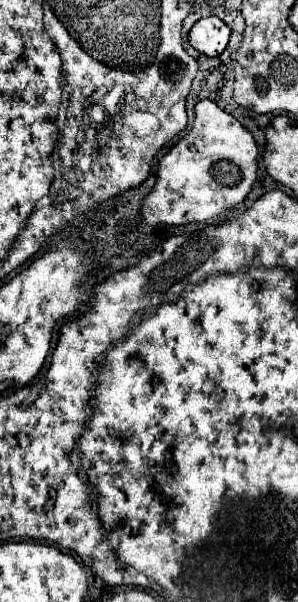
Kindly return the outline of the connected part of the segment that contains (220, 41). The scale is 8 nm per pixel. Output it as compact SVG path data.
M208 16L198 20L190 30L190 44L204 56L220 56L228 44L230 28L218 18Z

